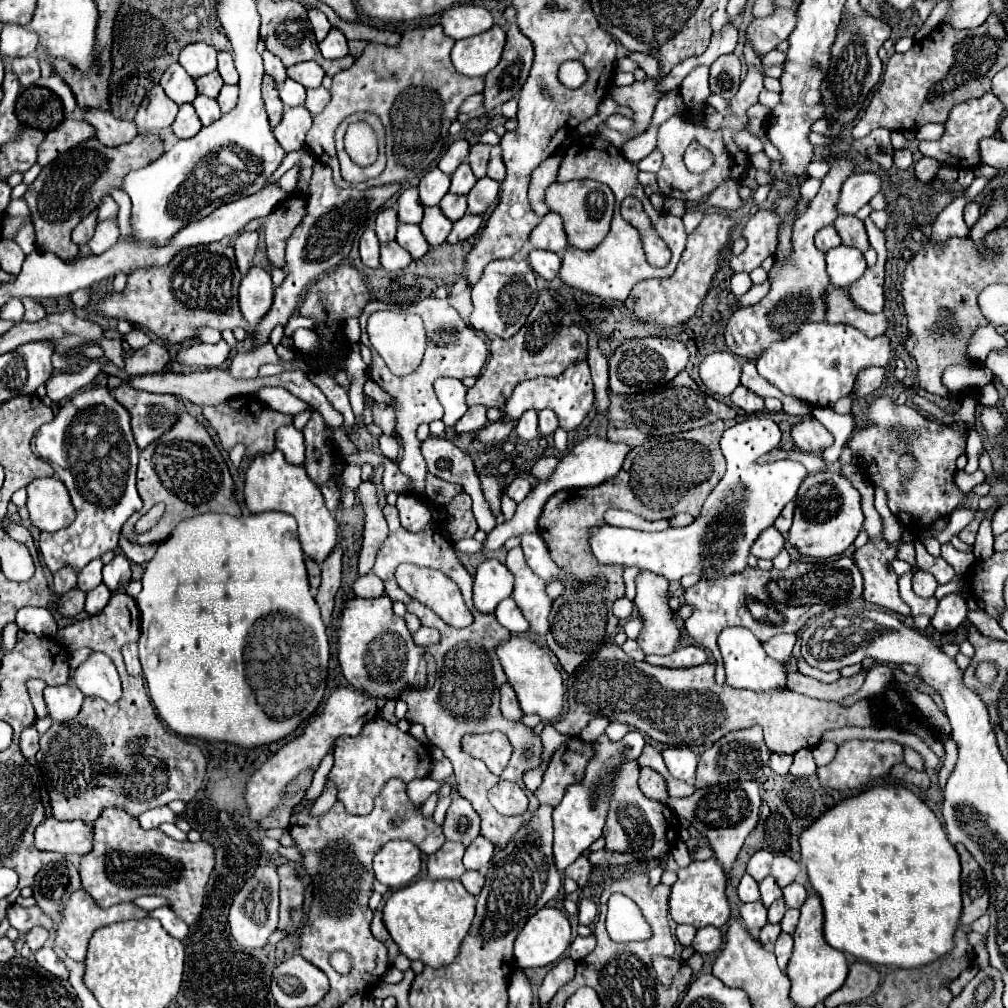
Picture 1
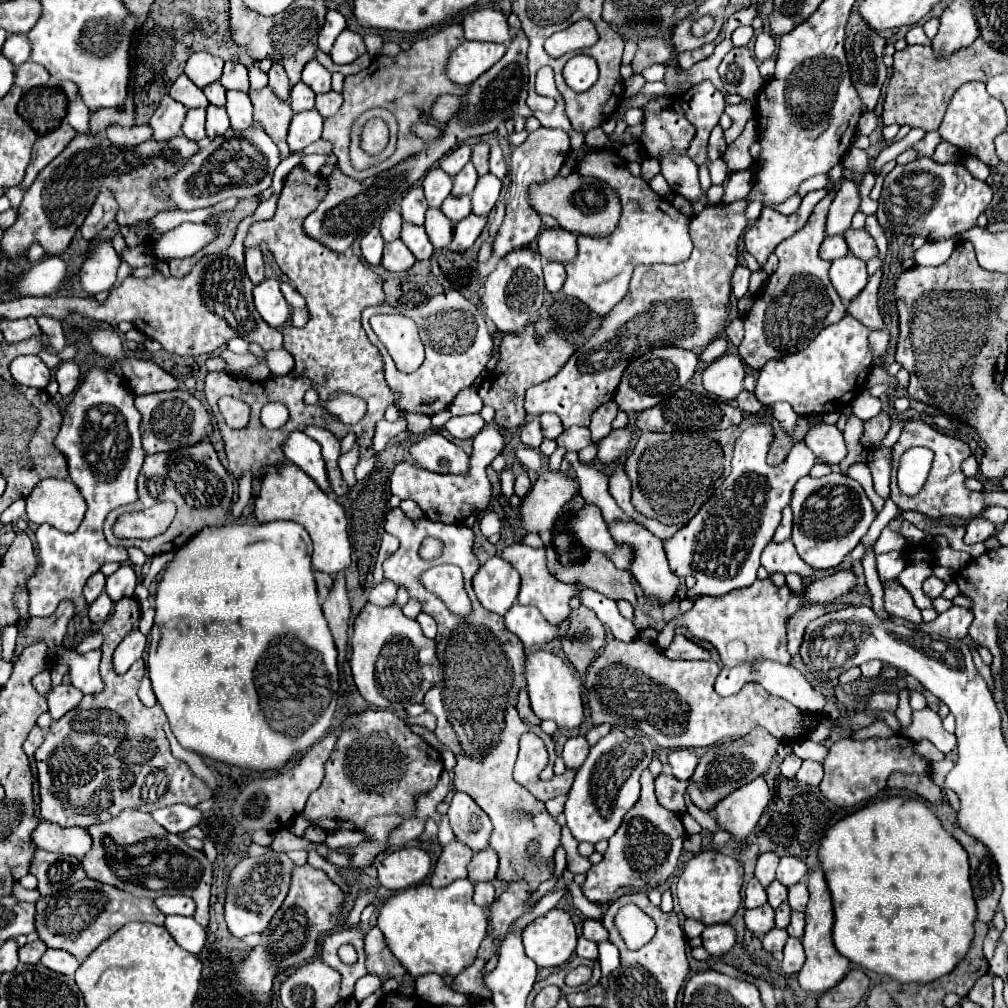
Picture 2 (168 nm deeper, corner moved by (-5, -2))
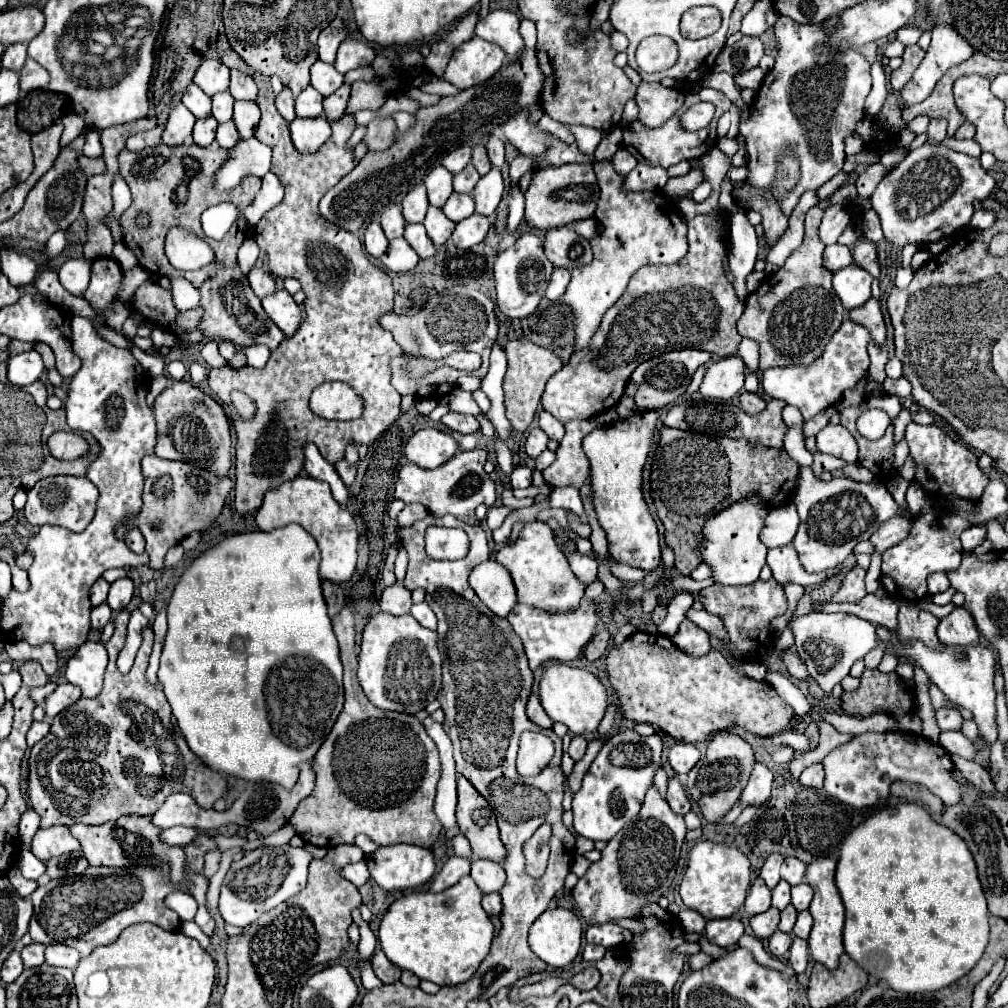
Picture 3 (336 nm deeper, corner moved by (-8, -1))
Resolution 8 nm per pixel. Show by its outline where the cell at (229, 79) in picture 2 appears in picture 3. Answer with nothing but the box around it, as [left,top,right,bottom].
[229,70,257,100]

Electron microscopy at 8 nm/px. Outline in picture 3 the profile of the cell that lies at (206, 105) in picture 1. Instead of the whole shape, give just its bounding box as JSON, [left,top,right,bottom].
[217,120,239,150]

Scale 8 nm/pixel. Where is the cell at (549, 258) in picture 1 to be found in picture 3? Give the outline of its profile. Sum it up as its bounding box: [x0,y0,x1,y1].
[547,268,569,300]

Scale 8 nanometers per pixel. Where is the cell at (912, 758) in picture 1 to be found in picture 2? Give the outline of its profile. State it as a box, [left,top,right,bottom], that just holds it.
[916,741,946,761]

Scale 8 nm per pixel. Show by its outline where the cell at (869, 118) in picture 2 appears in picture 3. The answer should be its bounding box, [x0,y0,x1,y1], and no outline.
[899,24,973,106]

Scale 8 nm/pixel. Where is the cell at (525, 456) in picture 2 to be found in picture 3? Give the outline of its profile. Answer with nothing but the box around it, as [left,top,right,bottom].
[543,420,597,486]

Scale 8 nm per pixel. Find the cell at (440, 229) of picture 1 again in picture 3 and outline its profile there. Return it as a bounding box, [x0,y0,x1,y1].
[425,206,455,246]

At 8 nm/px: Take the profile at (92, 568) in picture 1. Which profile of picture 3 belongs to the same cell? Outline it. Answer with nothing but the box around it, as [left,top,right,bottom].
[89,578,109,606]

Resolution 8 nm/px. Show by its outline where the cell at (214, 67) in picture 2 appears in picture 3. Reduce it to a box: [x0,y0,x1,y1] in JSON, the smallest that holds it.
[193,60,229,96]

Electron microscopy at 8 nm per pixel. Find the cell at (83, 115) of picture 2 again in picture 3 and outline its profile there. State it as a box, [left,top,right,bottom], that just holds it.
[83,130,103,158]

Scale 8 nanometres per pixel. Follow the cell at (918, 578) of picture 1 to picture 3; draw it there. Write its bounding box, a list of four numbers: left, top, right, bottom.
[927,572,949,596]

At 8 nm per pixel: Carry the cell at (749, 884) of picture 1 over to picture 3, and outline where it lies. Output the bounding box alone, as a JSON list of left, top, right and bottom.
[745,878,771,916]

